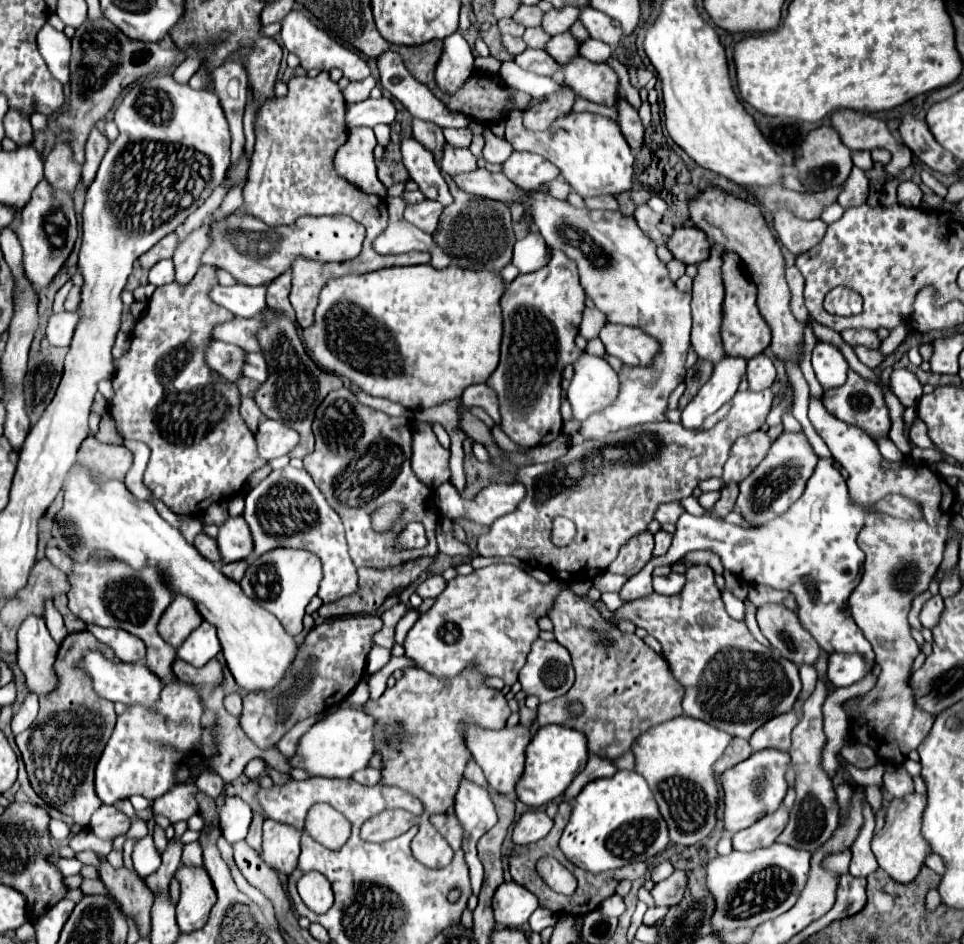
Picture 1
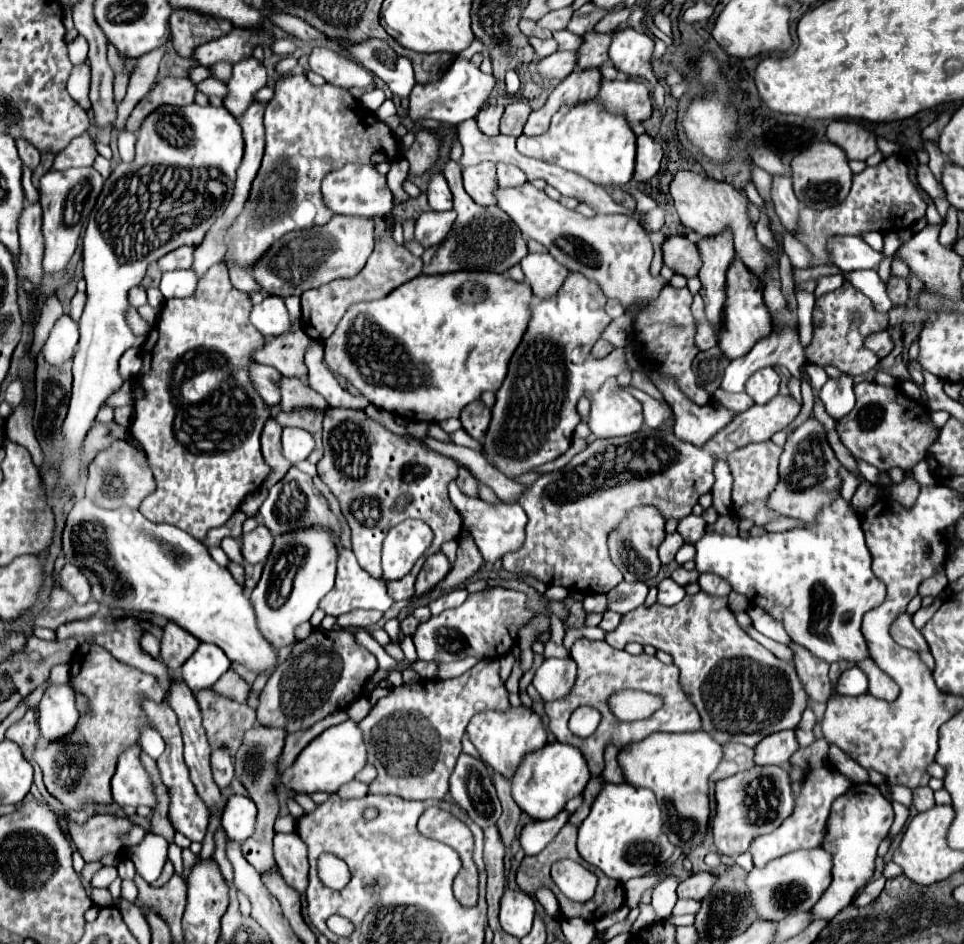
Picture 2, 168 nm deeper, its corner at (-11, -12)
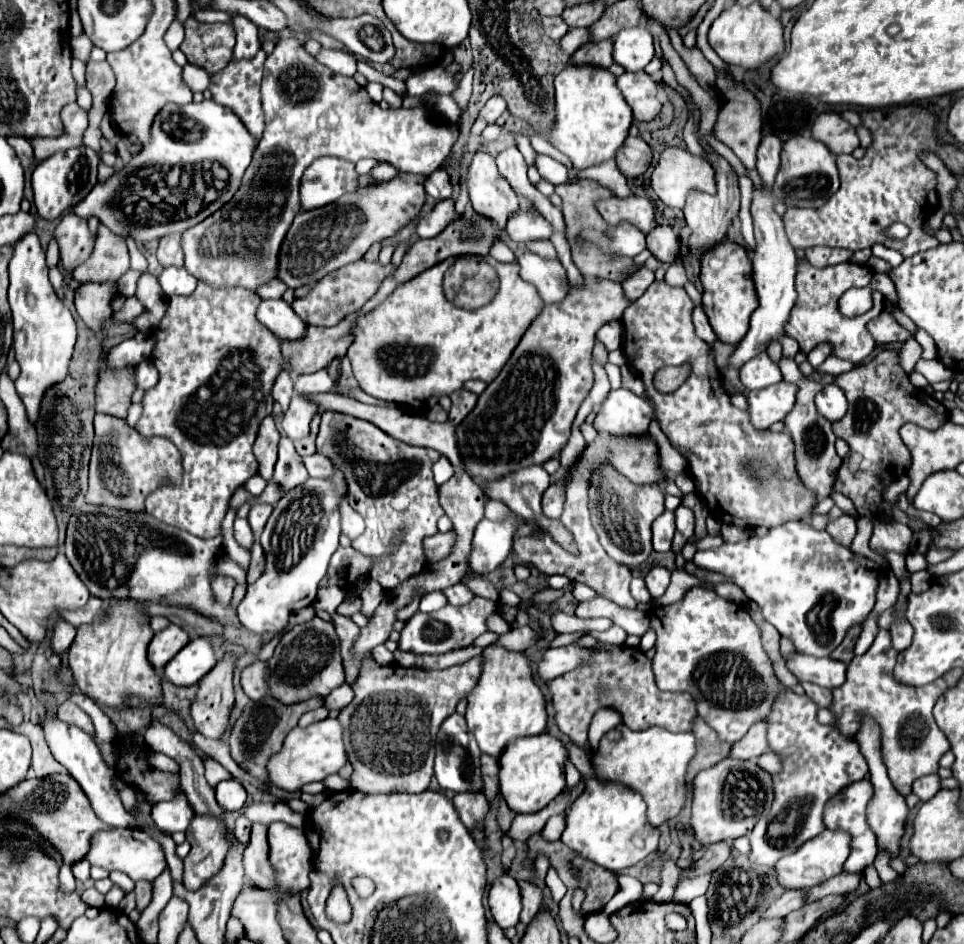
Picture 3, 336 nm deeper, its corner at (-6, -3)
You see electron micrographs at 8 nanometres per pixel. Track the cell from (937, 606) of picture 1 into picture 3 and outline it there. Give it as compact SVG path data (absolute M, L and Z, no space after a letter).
M926 570L911 574L911 591L915 594L925 592L930 588L932 579Z

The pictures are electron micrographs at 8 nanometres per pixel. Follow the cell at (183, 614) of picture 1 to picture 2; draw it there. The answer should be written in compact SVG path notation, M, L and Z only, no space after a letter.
M167 623L163 627L159 659L173 673L177 673L179 667L195 653L197 647L199 647L199 641L195 641L195 637L191 637L191 633L183 633L183 629L179 629L179 625Z

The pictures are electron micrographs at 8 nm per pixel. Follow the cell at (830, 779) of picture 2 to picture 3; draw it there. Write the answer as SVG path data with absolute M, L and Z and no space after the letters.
M788 688L772 706L768 716L768 742L770 748L784 758L784 770L774 776L774 802L770 814L760 818L750 834L750 860L754 864L772 866L780 856L792 854L806 840L818 836L824 830L822 810L830 796L840 788L862 780L868 772L858 742L840 736L832 726L818 724L816 712L818 706L808 696L796 696Z

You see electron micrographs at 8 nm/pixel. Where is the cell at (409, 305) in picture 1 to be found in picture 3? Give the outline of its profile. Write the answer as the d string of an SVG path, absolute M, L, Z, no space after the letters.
M454 258L444 260L442 264L436 264L434 268L414 276L414 280L400 284L382 304L378 304L378 308L366 312L366 316L358 316L358 328L354 328L354 340L346 350L346 358L352 364L352 372L360 388L370 396L420 410L436 406L442 396L450 396L452 392L460 390L468 380L484 380L490 384L510 358L530 322L544 306L536 288L520 278L520 268L516 262L502 264L494 260L494 270L500 274L500 290L492 302L478 310L458 308L448 302L442 292L442 276L452 266L452 262Z

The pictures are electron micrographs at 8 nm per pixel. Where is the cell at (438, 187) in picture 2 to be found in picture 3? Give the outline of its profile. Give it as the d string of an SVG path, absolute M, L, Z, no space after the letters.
M434 170L428 178L426 178L426 194L436 198L436 200L444 200L452 196L452 186L450 186L450 178L444 170Z

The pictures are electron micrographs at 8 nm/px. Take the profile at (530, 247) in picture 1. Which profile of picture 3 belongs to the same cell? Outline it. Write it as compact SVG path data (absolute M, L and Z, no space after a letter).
M526 252L518 258L518 264L520 264L520 276L526 282L536 286L540 298L546 304L560 302L566 296L566 292L568 292L566 270L556 258L546 260L538 254Z

